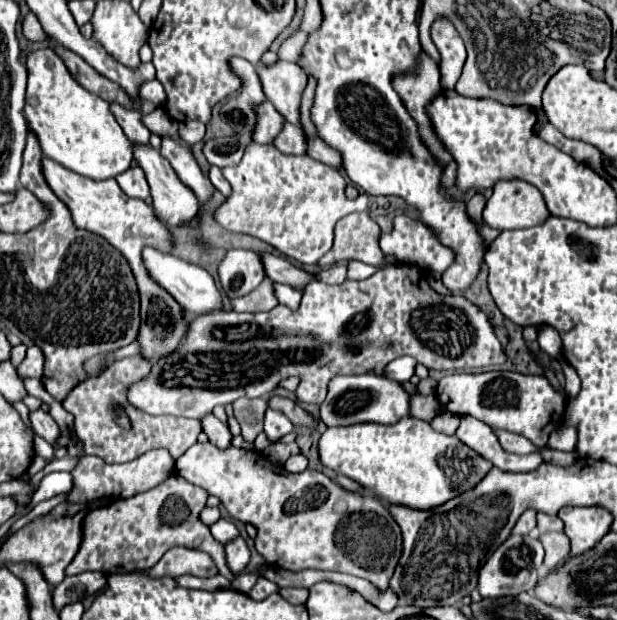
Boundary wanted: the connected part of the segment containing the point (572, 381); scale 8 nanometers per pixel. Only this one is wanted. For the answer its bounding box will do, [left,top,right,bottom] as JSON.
[561,360,581,398]

